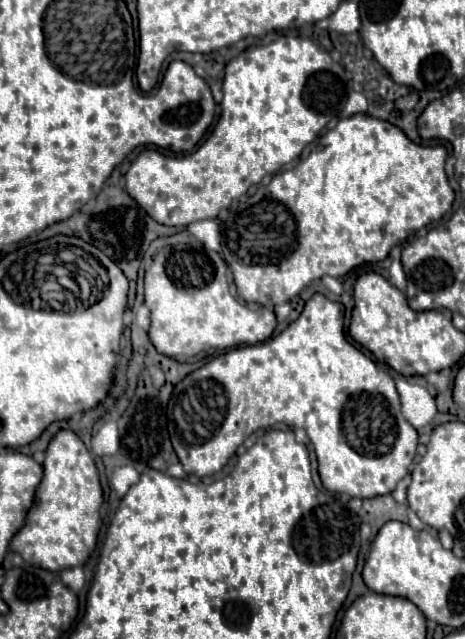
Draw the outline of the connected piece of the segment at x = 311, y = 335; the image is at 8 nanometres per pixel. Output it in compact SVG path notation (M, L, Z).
M316 293L304 307L302 315L288 325L286 331L282 331L280 335L272 337L270 341L264 341L260 345L244 345L240 349L230 349L224 355L214 357L210 363L206 363L204 367L200 367L198 371L190 373L184 381L180 381L174 391L172 391L172 399L168 403L168 431L170 431L170 439L174 445L174 451L182 463L182 467L186 469L186 473L192 473L196 477L212 477L216 473L220 473L224 469L224 465L228 463L228 459L236 453L236 449L242 445L242 441L258 431L258 429L268 429L274 423L286 423L290 427L302 427L306 429L311 445L314 445L318 462L318 473L322 485L328 491L334 493L346 493L350 497L360 497L360 499L372 499L378 495L388 495L396 489L396 485L408 475L408 467L412 465L414 457L416 457L416 447L418 447L418 431L404 419L402 411L400 411L400 399L398 399L398 391L394 385L394 379L380 371L376 367L376 363L366 357L360 349L356 349L352 343L348 343L346 335L344 335L344 315L342 315L342 305L336 301L330 301L328 297Z

